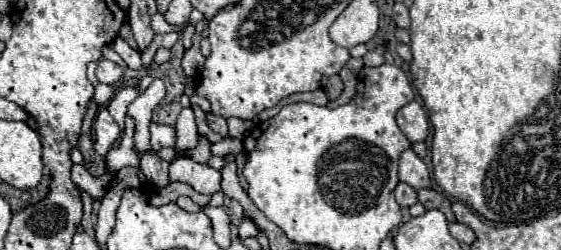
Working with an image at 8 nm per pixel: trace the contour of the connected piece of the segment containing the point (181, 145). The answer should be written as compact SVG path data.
M183 108L179 118L177 118L177 126L175 126L177 138L174 146L175 158L179 158L179 152L187 152L193 150L197 146L197 130L193 130L191 122L195 122L193 116L193 108Z

